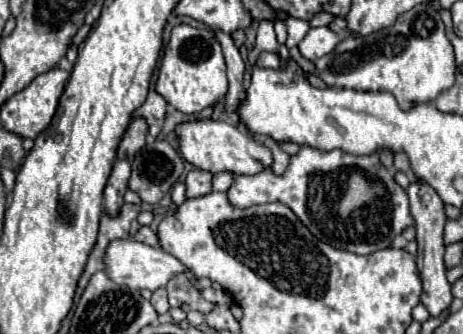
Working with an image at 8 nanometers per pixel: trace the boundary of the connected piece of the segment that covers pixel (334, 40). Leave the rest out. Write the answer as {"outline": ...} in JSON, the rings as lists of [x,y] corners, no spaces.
{"outline":[[[311,27],[305,39],[299,43],[299,51],[305,59],[315,61],[335,49],[335,45],[341,41],[337,33],[333,33],[329,27]]]}

